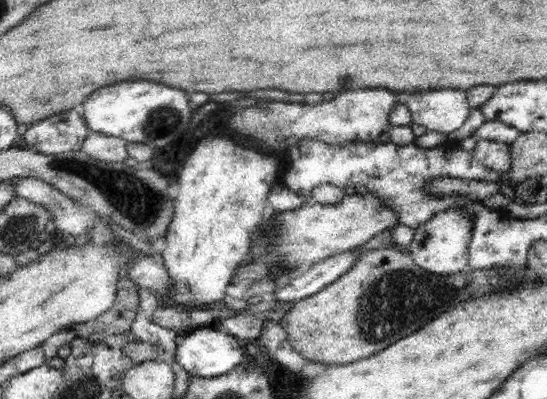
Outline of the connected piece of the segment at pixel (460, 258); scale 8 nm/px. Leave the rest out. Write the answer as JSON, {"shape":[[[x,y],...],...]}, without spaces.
{"shape":[[[465,207],[447,209],[437,213],[415,232],[409,245],[409,254],[417,267],[435,275],[453,275],[469,268],[468,253],[473,230],[473,216]]]}

